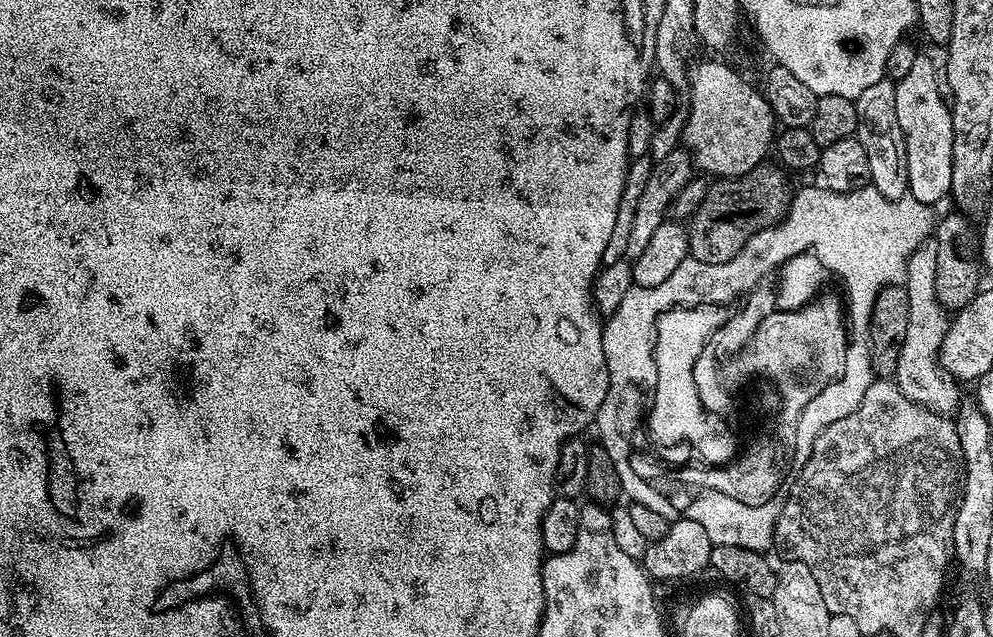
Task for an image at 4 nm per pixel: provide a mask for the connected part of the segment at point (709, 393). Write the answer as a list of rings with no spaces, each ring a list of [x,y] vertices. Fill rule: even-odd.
[[[823,186],[808,188],[801,196],[799,193],[798,198],[793,199],[792,205],[788,207],[788,212],[784,215],[784,219],[781,220],[779,224],[751,236],[749,240],[745,242],[743,250],[734,258],[730,258],[730,262],[707,264],[706,262],[698,262],[690,258],[692,278],[694,278],[694,314],[698,314],[698,284],[702,284],[702,286],[704,286],[704,302],[702,302],[702,288],[700,288],[700,310],[702,310],[702,308],[704,308],[704,310],[718,310],[718,320],[698,320],[698,316],[696,316],[696,318],[692,318],[692,324],[690,324],[688,328],[682,328],[682,332],[662,332],[662,330],[658,332],[658,328],[652,328],[652,318],[654,318],[656,310],[660,308],[660,298],[670,298],[670,302],[672,302],[672,296],[674,296],[678,302],[682,302],[682,296],[672,288],[672,286],[678,286],[678,270],[674,270],[674,274],[670,274],[670,278],[666,278],[666,282],[662,282],[662,286],[654,286],[653,288],[638,288],[634,286],[630,290],[626,290],[626,298],[622,298],[622,302],[618,302],[618,310],[614,310],[614,314],[607,317],[602,324],[604,334],[604,357],[606,358],[606,366],[608,367],[608,389],[606,390],[606,398],[602,402],[602,406],[598,410],[594,421],[594,428],[600,431],[599,443],[608,451],[610,458],[614,458],[614,466],[618,466],[618,478],[620,479],[623,495],[625,497],[629,496],[627,499],[631,501],[631,503],[650,506],[650,510],[662,514],[669,522],[679,519],[698,522],[706,529],[706,534],[710,534],[713,544],[721,544],[722,546],[746,546],[746,550],[767,553],[769,551],[768,547],[771,549],[774,544],[778,514],[790,494],[796,476],[802,470],[804,463],[810,458],[810,450],[812,449],[813,442],[816,441],[818,434],[826,426],[838,422],[838,418],[846,418],[850,414],[854,414],[854,410],[858,410],[858,402],[862,402],[862,394],[866,394],[866,390],[873,382],[874,373],[870,366],[870,354],[868,353],[868,323],[870,322],[870,314],[872,313],[872,307],[876,301],[876,295],[886,286],[899,284],[903,281],[904,271],[908,265],[908,256],[919,244],[923,244],[925,240],[933,235],[934,219],[932,220],[932,212],[933,209],[929,207],[929,205],[916,201],[911,195],[904,196],[901,200],[887,200],[885,196],[878,194],[876,188],[871,186],[859,188],[853,192],[831,192],[829,188]],[[800,248],[812,248],[812,250],[814,250],[814,256],[816,256],[818,260],[824,260],[824,262],[826,262],[828,266],[832,266],[832,268],[840,268],[842,276],[846,278],[846,282],[848,282],[848,286],[850,286],[850,294],[852,294],[852,324],[850,324],[848,360],[846,360],[846,366],[854,366],[854,372],[852,372],[852,374],[842,374],[842,378],[846,378],[846,380],[842,380],[840,384],[828,388],[822,396],[818,396],[818,398],[808,406],[808,410],[806,410],[806,414],[804,414],[804,420],[800,422],[800,432],[792,432],[792,434],[800,434],[798,448],[786,448],[786,450],[780,450],[780,452],[766,452],[766,448],[774,448],[774,446],[772,446],[774,436],[772,436],[772,428],[768,426],[768,424],[770,424],[770,410],[766,410],[768,406],[764,406],[768,398],[760,398],[760,396],[764,396],[764,394],[774,394],[774,392],[762,384],[758,372],[750,372],[752,366],[750,366],[748,360],[738,358],[736,352],[730,352],[732,348],[726,348],[726,350],[722,348],[722,350],[720,350],[720,374],[718,374],[718,368],[716,368],[716,354],[714,354],[714,358],[712,358],[712,354],[706,352],[706,350],[710,350],[712,340],[714,340],[720,332],[726,330],[726,322],[738,322],[738,318],[744,316],[748,310],[758,310],[758,308],[764,308],[764,306],[768,304],[766,298],[764,298],[764,302],[760,302],[760,304],[750,304],[750,302],[754,302],[756,298],[766,296],[766,294],[764,294],[766,288],[758,288],[758,286],[746,286],[746,288],[742,288],[742,298],[744,298],[748,304],[744,306],[744,310],[736,312],[736,308],[732,308],[732,306],[714,308],[714,304],[708,300],[706,286],[710,288],[710,294],[712,294],[712,296],[718,296],[720,292],[726,292],[726,290],[740,290],[740,288],[732,288],[732,284],[740,282],[744,274],[746,274],[746,280],[748,280],[748,278],[756,280],[758,276],[762,276],[764,272],[768,272],[774,264],[778,264],[778,268],[784,272],[784,266],[790,266],[790,264],[792,264],[792,258],[794,258],[796,250],[800,250]],[[698,266],[702,266],[702,280],[704,280],[704,282],[698,282]]]

